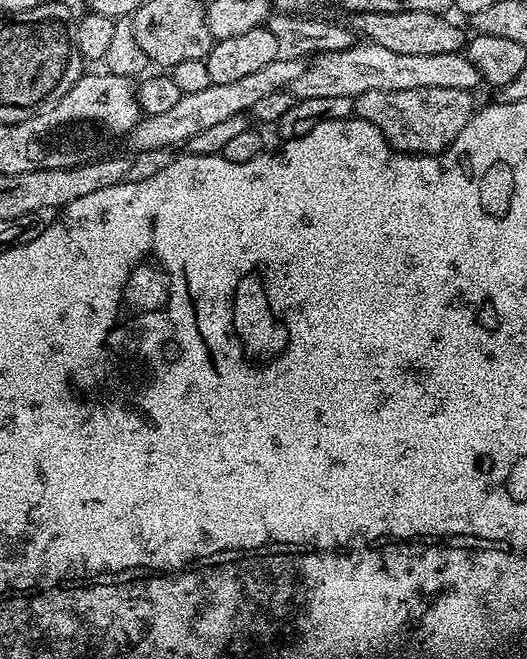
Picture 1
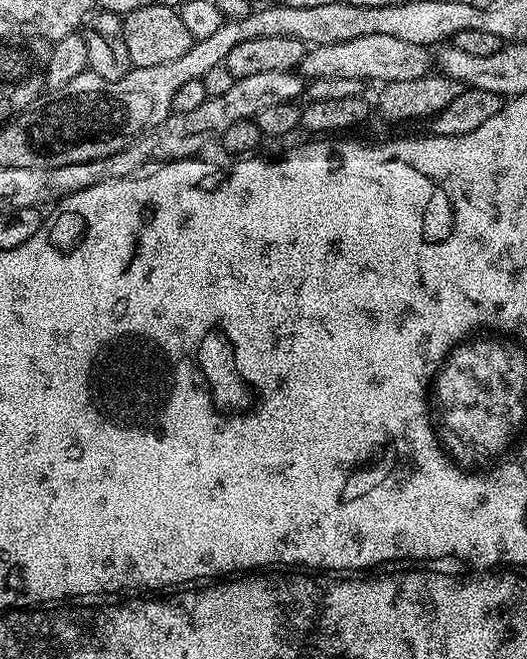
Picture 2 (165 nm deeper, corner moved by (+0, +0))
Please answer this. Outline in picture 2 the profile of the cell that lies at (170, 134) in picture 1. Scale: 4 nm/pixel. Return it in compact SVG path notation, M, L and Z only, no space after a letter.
M362 34L362 38L350 38L350 42L311 45L305 51L298 71L305 78L358 78L365 82L380 80L379 83L385 85L390 82L414 82L414 78L429 75L433 68L434 56L427 48L394 38L394 34Z

